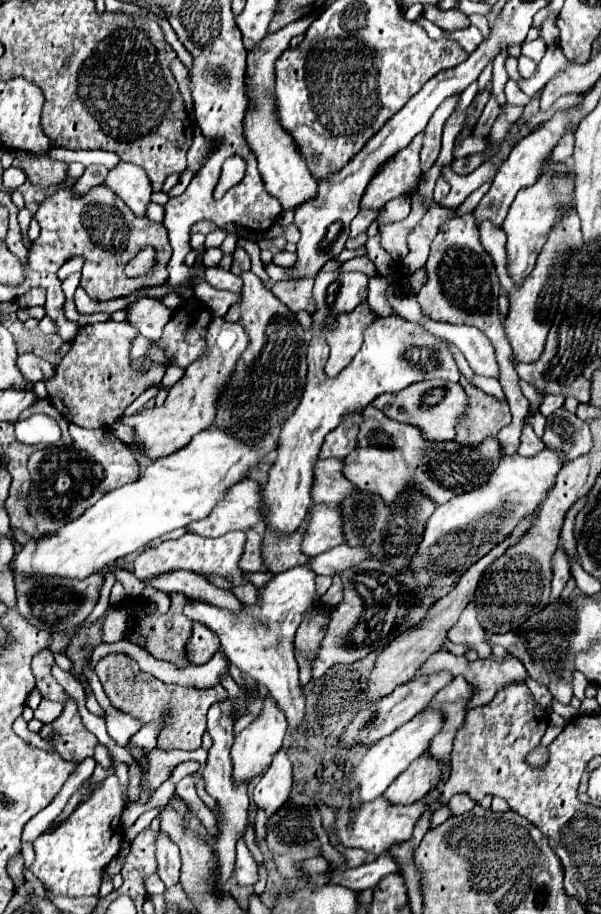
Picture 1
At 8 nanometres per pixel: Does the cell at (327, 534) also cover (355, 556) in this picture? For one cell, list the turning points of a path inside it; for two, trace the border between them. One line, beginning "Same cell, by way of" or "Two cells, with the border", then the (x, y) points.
Two cells, with the border (311, 558), (318, 556), (320, 553), (325, 553), (327, 550), (333, 549), (338, 545), (343, 545), (346, 542)

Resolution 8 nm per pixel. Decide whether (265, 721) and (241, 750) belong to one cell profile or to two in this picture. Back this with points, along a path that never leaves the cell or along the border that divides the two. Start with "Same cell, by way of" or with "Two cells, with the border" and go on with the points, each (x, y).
Same cell, by way of (243, 752)

